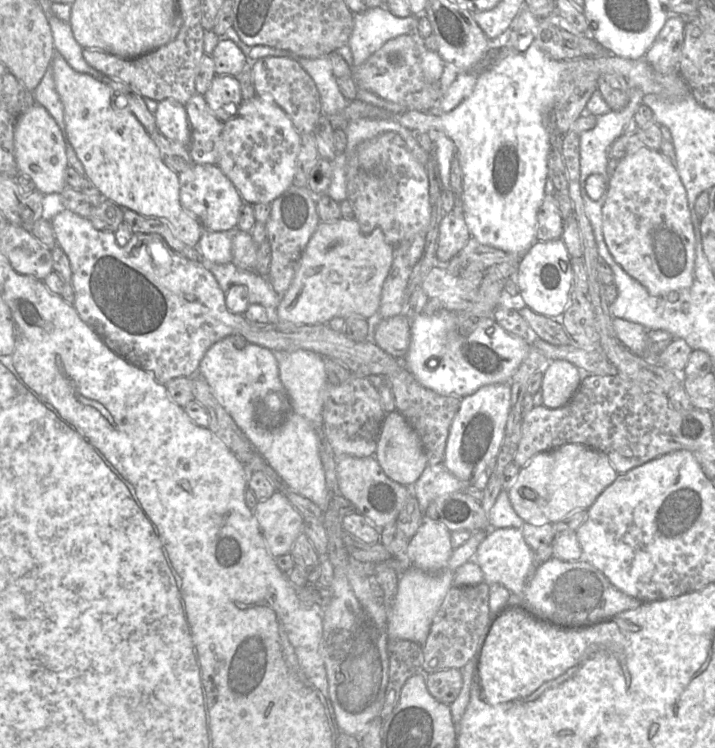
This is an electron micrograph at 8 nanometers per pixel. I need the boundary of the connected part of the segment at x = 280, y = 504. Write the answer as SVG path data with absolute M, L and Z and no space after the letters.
M276 491L269 499L259 501L254 516L271 554L290 553L303 530L304 517L286 496Z

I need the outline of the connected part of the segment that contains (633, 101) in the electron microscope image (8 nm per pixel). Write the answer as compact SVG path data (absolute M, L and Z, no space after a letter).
M631 88L627 105L618 111L610 110L608 113L597 117L596 126L580 134L580 187L581 195L589 195L592 199L600 198L605 188L609 189L609 176L607 166L609 162L608 150L620 136L634 115L643 104L645 94L639 88Z

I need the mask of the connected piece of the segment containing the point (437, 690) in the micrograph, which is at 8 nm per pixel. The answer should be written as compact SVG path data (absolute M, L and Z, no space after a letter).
M450 668L427 674L426 686L437 701L450 705L461 690L462 672L460 669Z

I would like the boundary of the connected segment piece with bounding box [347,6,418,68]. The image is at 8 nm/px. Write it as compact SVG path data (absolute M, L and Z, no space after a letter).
M385 6L355 14L353 31L347 44L353 54L354 68L361 66L390 39L417 33L417 26L417 16L400 18Z

